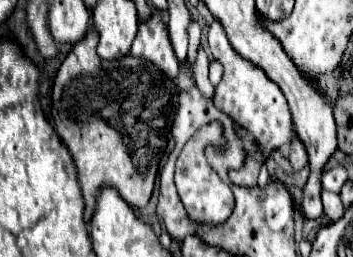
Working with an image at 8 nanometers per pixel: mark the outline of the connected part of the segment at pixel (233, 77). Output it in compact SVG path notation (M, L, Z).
M214 21L210 25L208 43L210 43L210 51L212 51L214 59L220 61L222 67L224 67L222 81L214 87L214 103L220 111L234 117L234 123L240 125L242 129L246 129L258 145L258 151L256 153L246 153L242 167L236 169L236 171L230 169L228 175L230 175L232 183L236 183L236 185L254 187L256 179L258 179L260 165L270 157L270 153L274 149L278 149L284 143L290 143L290 137L294 133L294 125L292 125L292 119L290 119L288 103L284 101L284 95L280 93L278 85L272 83L260 67L254 67L248 59L238 55L238 51L230 45L228 35L226 35L220 21Z

